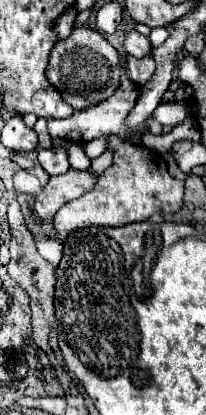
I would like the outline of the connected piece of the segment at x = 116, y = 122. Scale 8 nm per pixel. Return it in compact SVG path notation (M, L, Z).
M122 53L120 59L122 59L122 79L120 79L118 91L110 99L104 99L104 101L100 101L92 107L82 109L82 111L74 111L66 119L50 119L48 121L48 131L54 139L58 137L58 139L66 139L66 141L82 145L82 143L88 143L90 139L98 139L100 135L122 135L122 137L126 137L126 135L132 133L132 131L126 131L122 127L122 123L124 123L128 111L134 107L134 103L138 99L138 85L134 87L134 83L126 75L126 53Z

